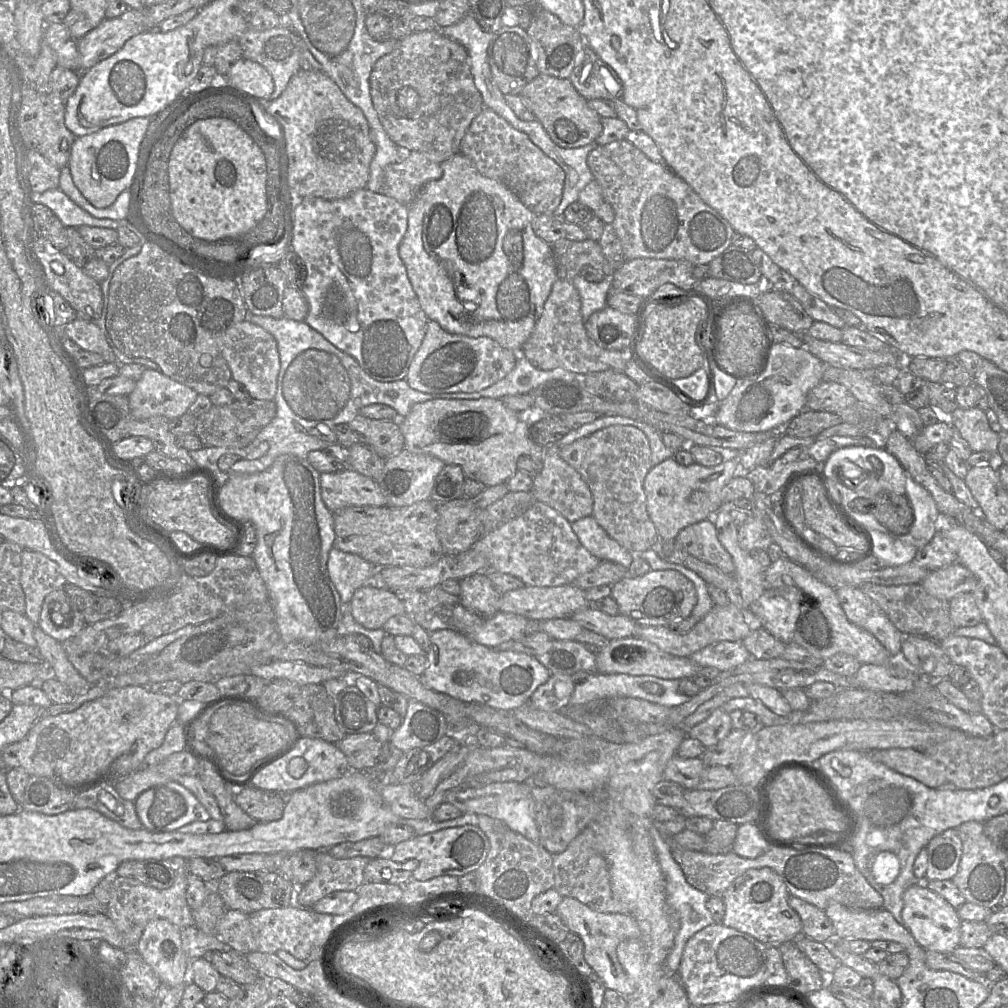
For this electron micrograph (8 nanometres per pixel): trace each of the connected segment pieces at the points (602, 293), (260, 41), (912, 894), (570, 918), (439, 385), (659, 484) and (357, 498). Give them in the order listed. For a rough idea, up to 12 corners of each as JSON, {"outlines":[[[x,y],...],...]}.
{"outlines":[[[578,274],[580,295],[584,322],[607,306],[610,278],[589,282]],[[277,26],[248,28],[243,58],[273,78],[277,99],[301,69],[298,36]],[[919,882],[903,894],[902,921],[926,951],[960,946],[961,920]],[[563,897],[555,912],[584,943],[585,960],[607,988],[635,982],[617,947],[637,939],[636,919]],[[429,320],[406,380],[424,393],[477,392],[519,353]],[[738,452],[717,466],[668,458],[644,479],[662,540],[713,518],[741,472]],[[349,467],[322,473],[323,502],[334,514],[387,505],[375,479]]]}

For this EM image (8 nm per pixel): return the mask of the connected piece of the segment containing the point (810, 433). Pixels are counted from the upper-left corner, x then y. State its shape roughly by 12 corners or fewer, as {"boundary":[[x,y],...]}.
{"boundary":[[804,409],[784,425],[794,438],[816,437],[840,415]]}

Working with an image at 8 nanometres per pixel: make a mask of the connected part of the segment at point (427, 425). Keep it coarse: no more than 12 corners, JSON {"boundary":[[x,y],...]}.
{"boundary":[[433,399],[399,419],[404,449],[492,487],[544,446],[502,400]]}

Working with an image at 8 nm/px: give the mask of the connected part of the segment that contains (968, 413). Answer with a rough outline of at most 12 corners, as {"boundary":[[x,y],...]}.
{"boundary":[[977,406],[956,408],[949,422],[972,452],[997,453],[999,434]]}

